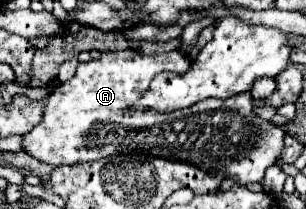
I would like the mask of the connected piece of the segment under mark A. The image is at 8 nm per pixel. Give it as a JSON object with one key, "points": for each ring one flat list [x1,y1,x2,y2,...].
{"points":[[133,50,105,52,99,60,81,62,75,76,59,84,47,98,45,116,41,124,23,136,21,150,51,166,141,152,189,162,213,176,237,176,241,186,261,182,265,170,281,156,285,134,273,122,253,114,251,94,231,96,229,100,203,100,171,114,129,112,129,104,143,96,153,76,163,70,187,72,189,64,191,60,177,50,151,56]]}

